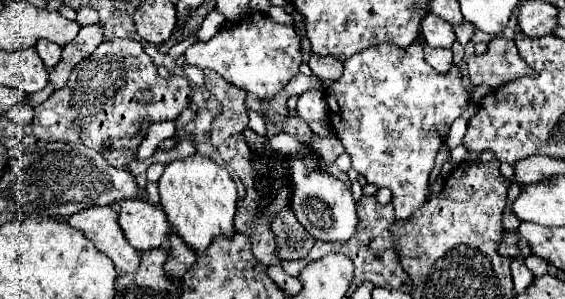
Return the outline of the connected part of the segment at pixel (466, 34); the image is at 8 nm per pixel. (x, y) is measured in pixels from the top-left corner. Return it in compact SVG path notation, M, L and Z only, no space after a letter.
M463 22L459 26L453 26L453 30L455 30L455 36L457 36L457 40L461 44L469 44L473 40L473 36L475 36L475 28L469 22Z

